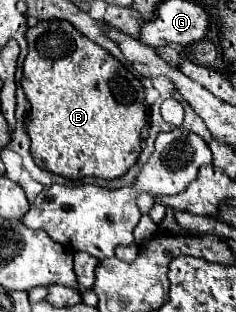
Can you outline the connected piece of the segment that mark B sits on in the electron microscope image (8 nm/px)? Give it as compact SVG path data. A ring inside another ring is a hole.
M39 21L27 31L29 53L23 61L23 91L31 101L31 117L27 133L31 137L33 161L65 179L101 177L117 179L135 165L141 155L141 131L147 125L145 89L141 81L123 67L109 51L93 45L67 21Z

